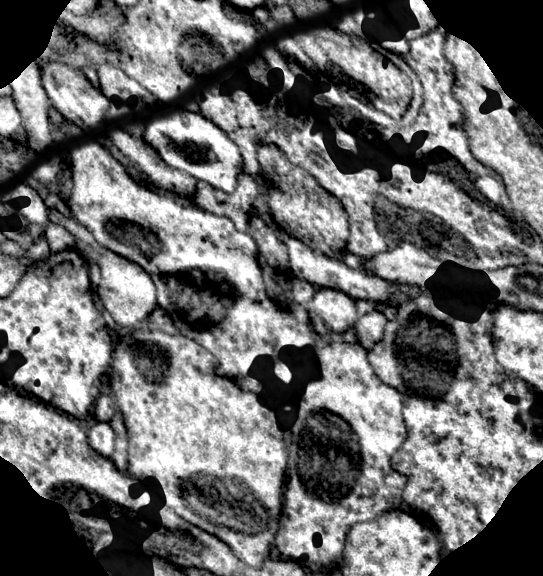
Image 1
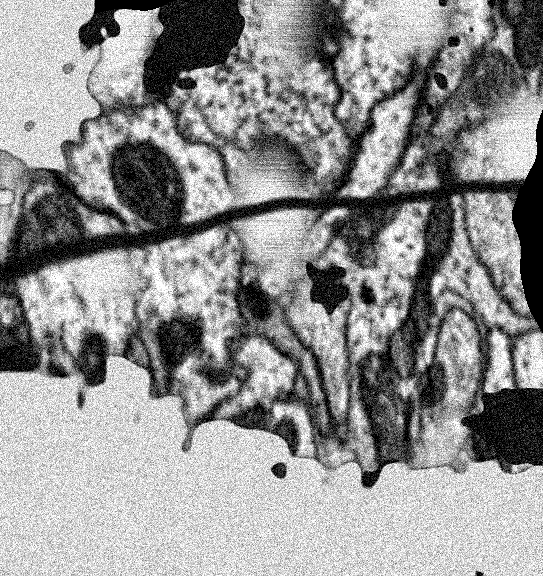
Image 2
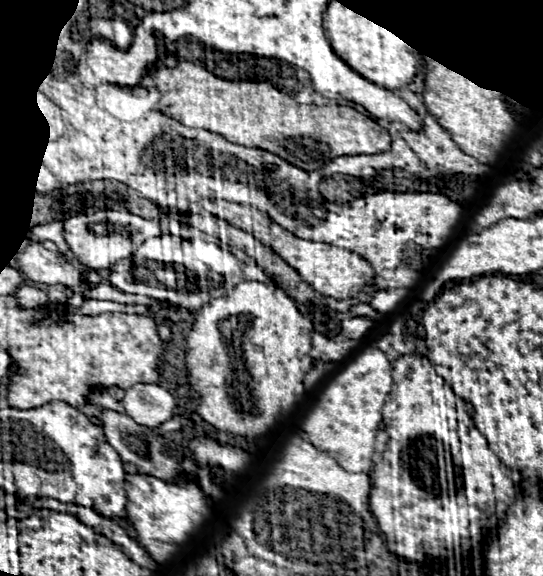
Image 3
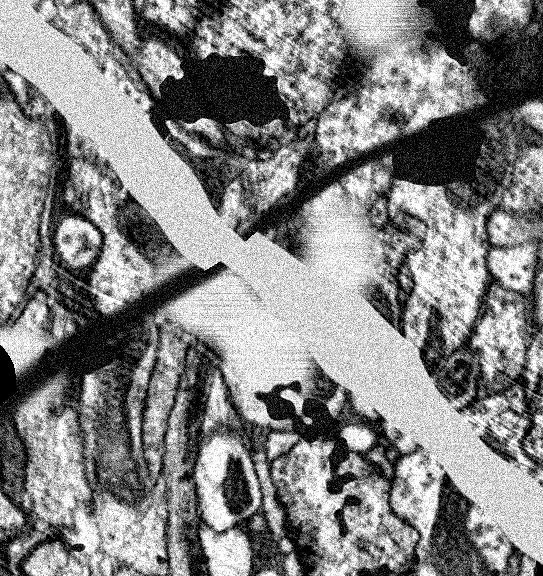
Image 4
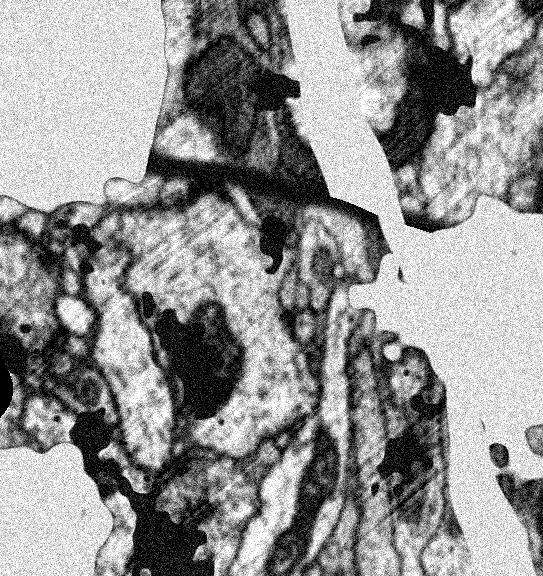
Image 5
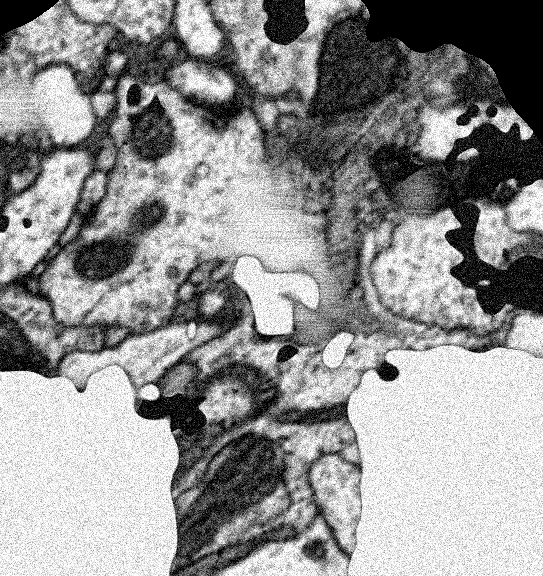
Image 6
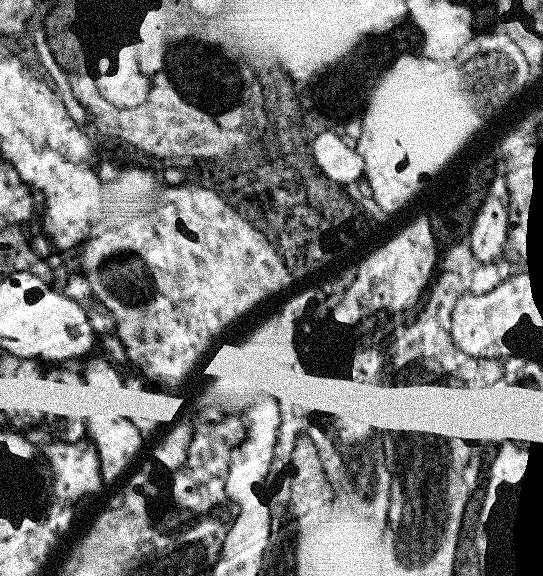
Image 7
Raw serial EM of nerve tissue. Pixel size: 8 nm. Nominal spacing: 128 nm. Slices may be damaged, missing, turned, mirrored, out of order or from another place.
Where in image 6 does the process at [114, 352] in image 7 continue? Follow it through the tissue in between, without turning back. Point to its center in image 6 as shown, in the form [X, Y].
[95, 186]

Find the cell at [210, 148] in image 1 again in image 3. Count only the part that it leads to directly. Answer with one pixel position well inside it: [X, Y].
[186, 273]

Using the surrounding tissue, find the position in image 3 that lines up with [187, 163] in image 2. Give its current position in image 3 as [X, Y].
[461, 430]

